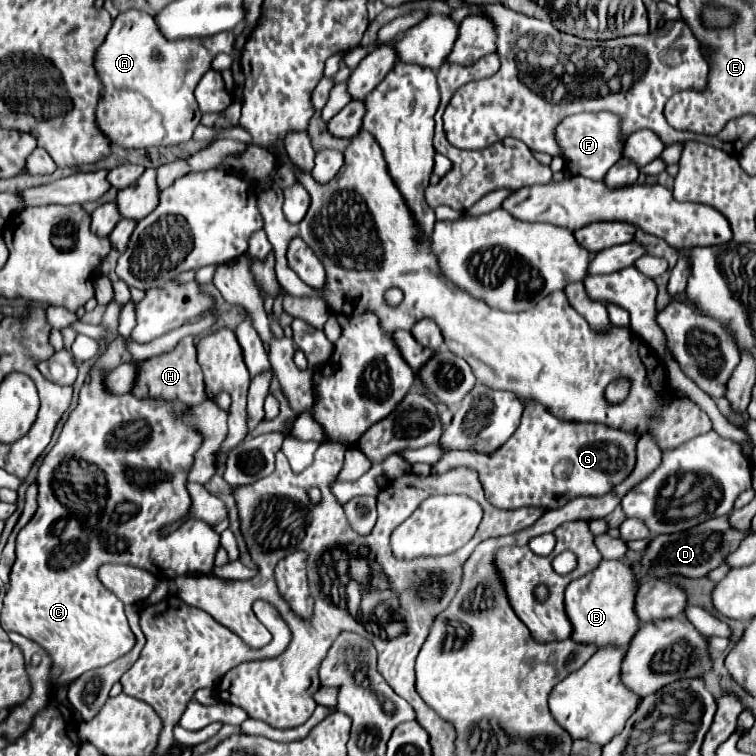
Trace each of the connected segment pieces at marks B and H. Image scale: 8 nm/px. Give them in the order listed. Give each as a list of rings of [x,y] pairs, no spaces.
[[[601,561],[591,573],[567,585],[565,611],[573,625],[571,639],[579,643],[593,643],[597,649],[603,649],[607,645],[627,647],[639,629],[639,619],[633,611],[635,589],[635,573],[623,561]]]
[[[193,337],[181,339],[173,351],[155,355],[155,357],[139,361],[135,365],[137,365],[137,375],[135,375],[131,395],[135,395],[139,399],[163,399],[163,401],[183,403],[187,407],[205,401],[203,373],[201,373],[201,367],[197,365]]]

